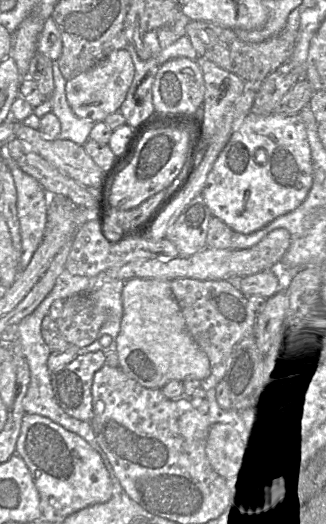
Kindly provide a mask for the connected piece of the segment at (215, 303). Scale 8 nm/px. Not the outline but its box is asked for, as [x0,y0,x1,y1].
[171,278,257,387]

